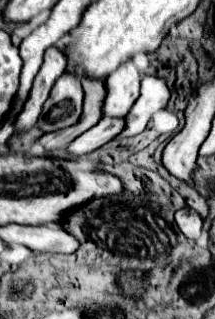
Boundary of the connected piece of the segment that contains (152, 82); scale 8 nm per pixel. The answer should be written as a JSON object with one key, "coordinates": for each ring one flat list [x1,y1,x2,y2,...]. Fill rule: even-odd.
{"coordinates":[[145,75,141,79,141,95,135,101,135,105,131,107,131,111,127,115,129,123,127,123,125,131,119,135,119,139,141,133,147,127,151,115,167,105,169,95,171,93,169,93,169,87,167,87,165,79,153,77,153,75]]}

